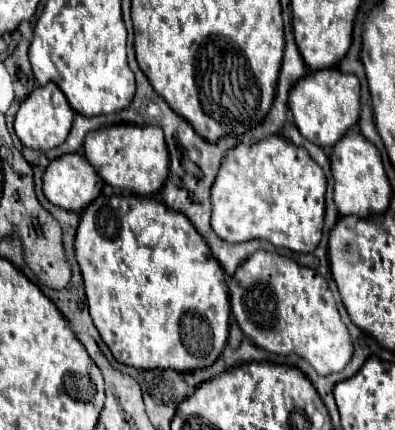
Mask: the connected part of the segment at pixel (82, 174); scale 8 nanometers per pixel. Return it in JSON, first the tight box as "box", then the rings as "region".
{"box":[43,155,103,211],"region":[[[63,155],[49,163],[43,175],[45,197],[67,211],[81,211],[91,203],[103,189],[103,179],[89,165],[89,161],[79,155]]]}

